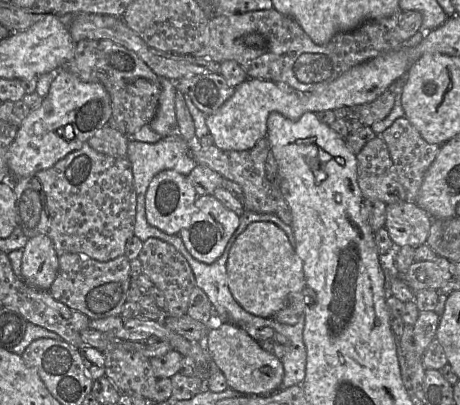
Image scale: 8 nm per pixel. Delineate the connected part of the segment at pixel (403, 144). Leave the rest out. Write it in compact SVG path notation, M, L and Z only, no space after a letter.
M402 116L381 136L385 141L398 177L406 191L406 200L416 202L424 175L435 160L440 146L428 143Z

